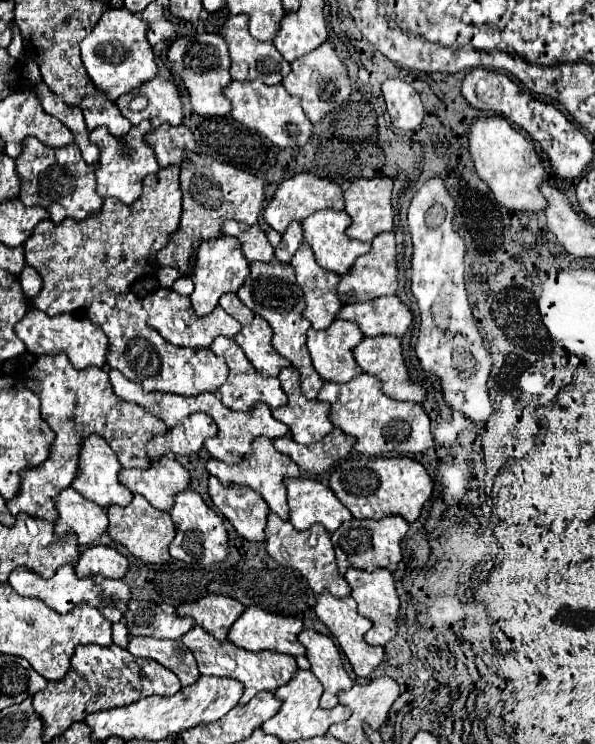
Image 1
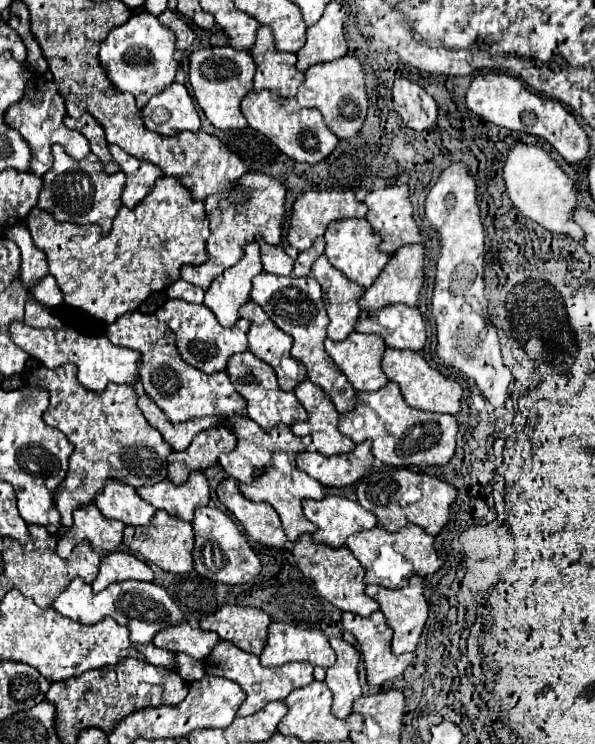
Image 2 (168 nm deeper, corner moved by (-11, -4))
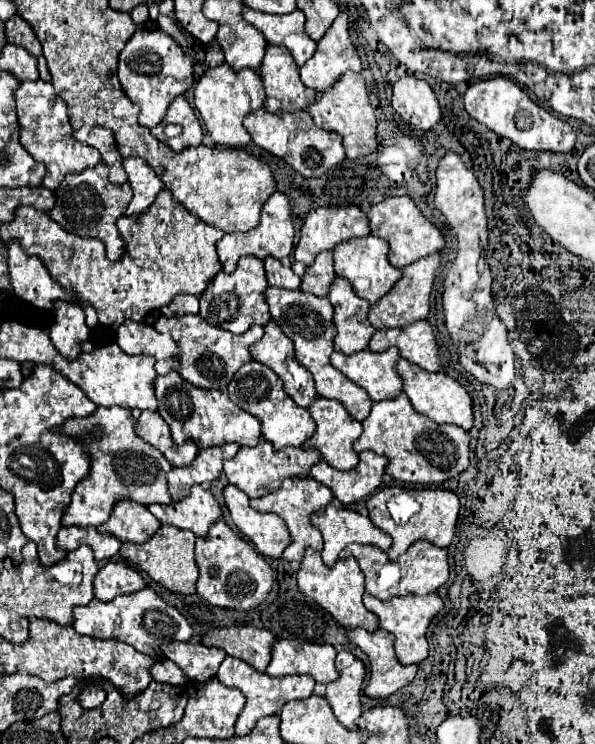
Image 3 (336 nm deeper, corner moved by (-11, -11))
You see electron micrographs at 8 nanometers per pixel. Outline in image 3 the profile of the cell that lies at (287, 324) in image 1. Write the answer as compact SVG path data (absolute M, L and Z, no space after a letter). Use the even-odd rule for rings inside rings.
M268 287L264 291L264 299L270 307L270 315L276 321L276 325L282 327L282 331L294 341L298 363L312 373L318 395L340 401L356 421L364 421L366 415L370 413L372 399L368 397L364 389L360 389L354 381L350 381L344 373L340 373L336 367L330 365L330 353L334 351L332 341L336 333L334 323L332 323L334 309L330 301L326 297L304 293L300 289L290 291L290 289L280 289L280 287Z

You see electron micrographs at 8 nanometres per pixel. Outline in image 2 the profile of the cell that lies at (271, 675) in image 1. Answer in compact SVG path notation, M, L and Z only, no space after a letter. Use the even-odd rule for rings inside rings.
M224 640L220 644L216 644L216 648L212 650L212 656L208 656L208 660L204 662L204 668L212 676L222 676L222 678L228 678L228 680L240 684L240 688L246 692L246 700L236 712L238 718L252 716L260 708L264 708L268 702L284 700L294 688L302 688L302 686L314 682L314 666L308 662L290 662L290 664L284 664L278 668L264 668L260 664L258 656L246 654L240 648L236 648L234 644L228 644Z

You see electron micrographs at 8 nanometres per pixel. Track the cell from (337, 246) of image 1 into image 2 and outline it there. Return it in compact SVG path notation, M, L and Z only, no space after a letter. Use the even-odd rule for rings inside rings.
M338 220L336 224L328 226L328 232L324 234L326 240L326 256L334 268L344 272L352 282L360 284L362 288L370 288L372 282L378 278L378 274L384 270L386 262L390 260L388 254L378 250L380 236L372 230L368 220Z

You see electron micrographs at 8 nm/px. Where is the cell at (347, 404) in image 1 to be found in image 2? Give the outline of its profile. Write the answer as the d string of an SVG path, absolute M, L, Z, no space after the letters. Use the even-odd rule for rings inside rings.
M390 382L376 392L358 392L358 406L342 414L340 430L354 442L360 444L364 440L372 440L372 454L396 468L406 466L446 466L456 450L456 434L458 420L450 414L434 414L410 408L400 394L400 386Z

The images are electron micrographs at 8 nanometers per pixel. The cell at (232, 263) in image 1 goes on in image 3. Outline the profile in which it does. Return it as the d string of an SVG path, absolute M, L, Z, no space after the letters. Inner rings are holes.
M242 257L236 265L236 271L226 275L218 273L212 283L206 287L204 295L200 295L200 317L206 319L210 325L226 329L230 333L242 335L248 331L250 325L258 323L264 325L270 321L268 305L262 297L262 291L268 287L266 275L264 275L264 263L256 257Z

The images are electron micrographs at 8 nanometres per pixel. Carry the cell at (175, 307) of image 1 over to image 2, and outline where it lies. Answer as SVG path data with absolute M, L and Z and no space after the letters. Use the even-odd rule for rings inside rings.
M168 300L162 308L158 308L156 318L166 322L170 326L170 330L176 334L176 346L178 346L184 362L188 362L190 366L198 368L204 374L214 374L214 372L226 370L230 356L248 350L246 334L250 328L250 320L242 318L236 322L236 326L224 328L218 324L216 316L204 304L190 304L184 300Z

